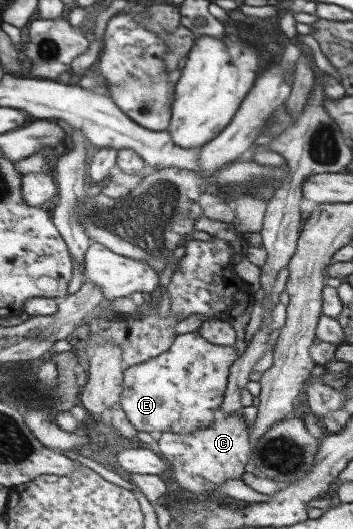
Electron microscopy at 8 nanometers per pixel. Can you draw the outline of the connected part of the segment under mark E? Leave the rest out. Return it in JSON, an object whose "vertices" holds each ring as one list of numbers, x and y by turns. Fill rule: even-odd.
{"vertices":[[198,331,176,334,171,348,158,357,126,367,123,370,122,391,119,403,126,418,136,431,148,432,154,436,161,432,190,433,210,425,221,412,223,394,227,388,228,367,237,357,233,346,218,346,208,342]]}

